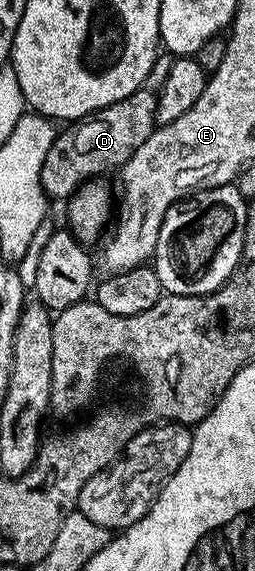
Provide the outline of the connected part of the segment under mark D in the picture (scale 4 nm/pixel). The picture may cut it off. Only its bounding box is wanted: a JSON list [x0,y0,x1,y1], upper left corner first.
[42,55,174,199]

